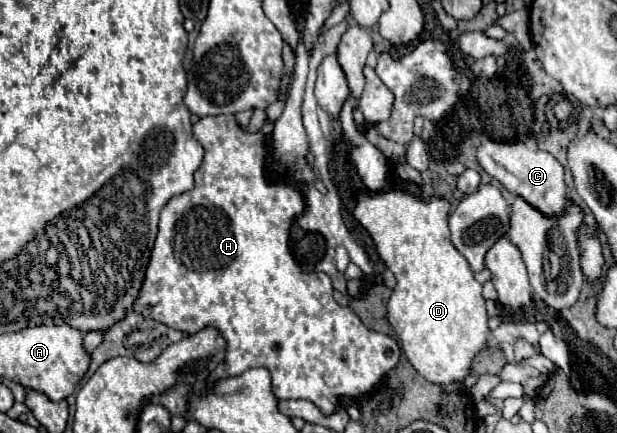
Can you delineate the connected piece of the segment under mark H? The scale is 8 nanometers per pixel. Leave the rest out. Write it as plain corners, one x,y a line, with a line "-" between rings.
233,115
201,117
193,125
193,135
205,149
203,165
195,173
195,187
191,191
185,191
185,193
173,197
161,209
159,233
157,233
157,239
155,239
155,245
153,245
153,251
151,251
149,267
145,271
145,283
141,285
141,291
139,291
137,299
133,301
133,311
137,311
139,315
145,315
145,317
151,317
151,319
155,319
159,323
165,323
167,327
173,327
173,329
177,329
181,333
187,333
187,335
195,335
197,331
201,331
205,327
217,327
217,331
221,331
221,335
223,335
223,339
227,343
227,349
225,349
223,363
219,363
211,371
211,375
207,377
207,383
215,383
217,379
227,379
227,377
241,375
241,373
245,373
247,369
253,369
253,367
265,367
271,373
271,389
273,389
273,395
277,399
307,399
307,401
313,401
323,415
331,415
341,405
343,399
355,399
355,397
367,393
369,389
373,389
381,381
381,377
397,365
401,349
389,335
367,329
363,325
363,321
349,307
341,307
333,299
333,285
331,285
331,279
327,277
327,274
323,272
303,273
297,267
297,263
295,263
295,259
293,259
293,255
289,251
289,227
291,227
291,221
297,215
301,215
301,211
305,209
305,201
303,201
301,189
293,181
289,181
289,183
271,181
267,177
265,165
267,165
269,151
267,151
265,137
261,133
253,133
253,135
245,133
237,125

